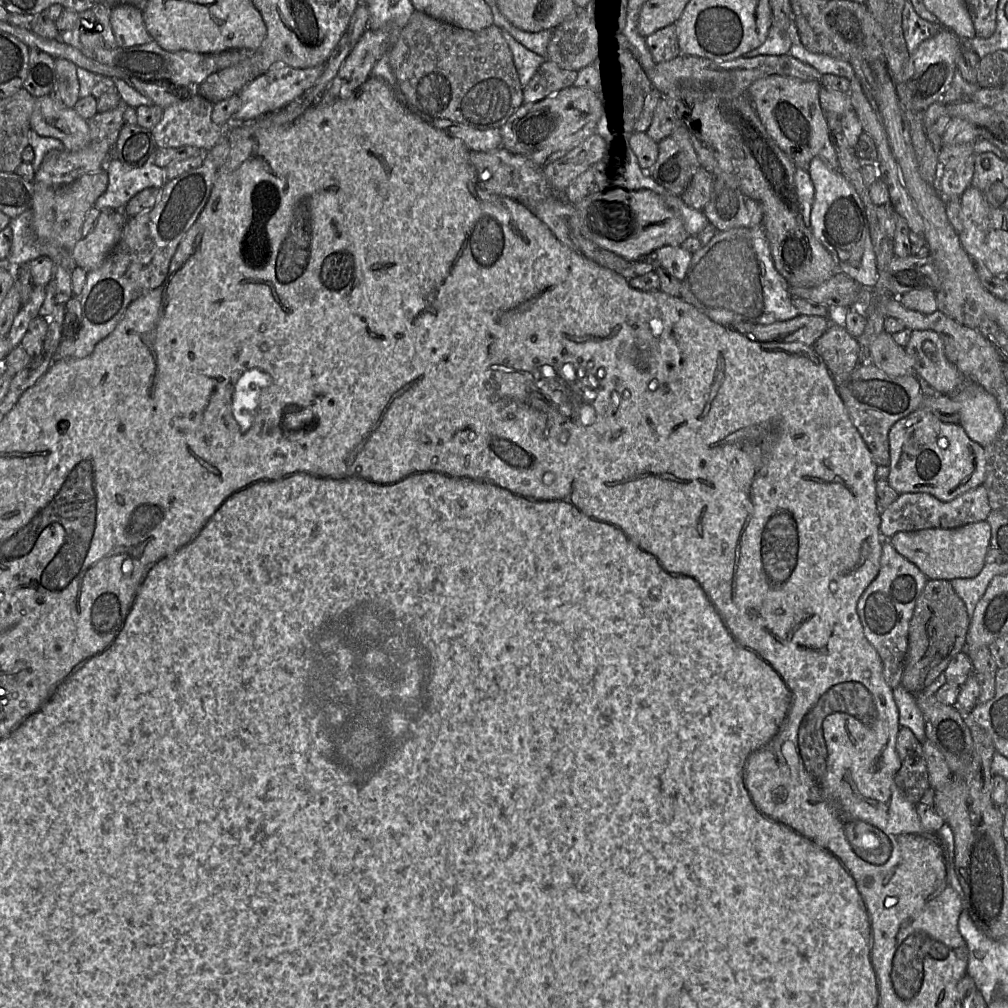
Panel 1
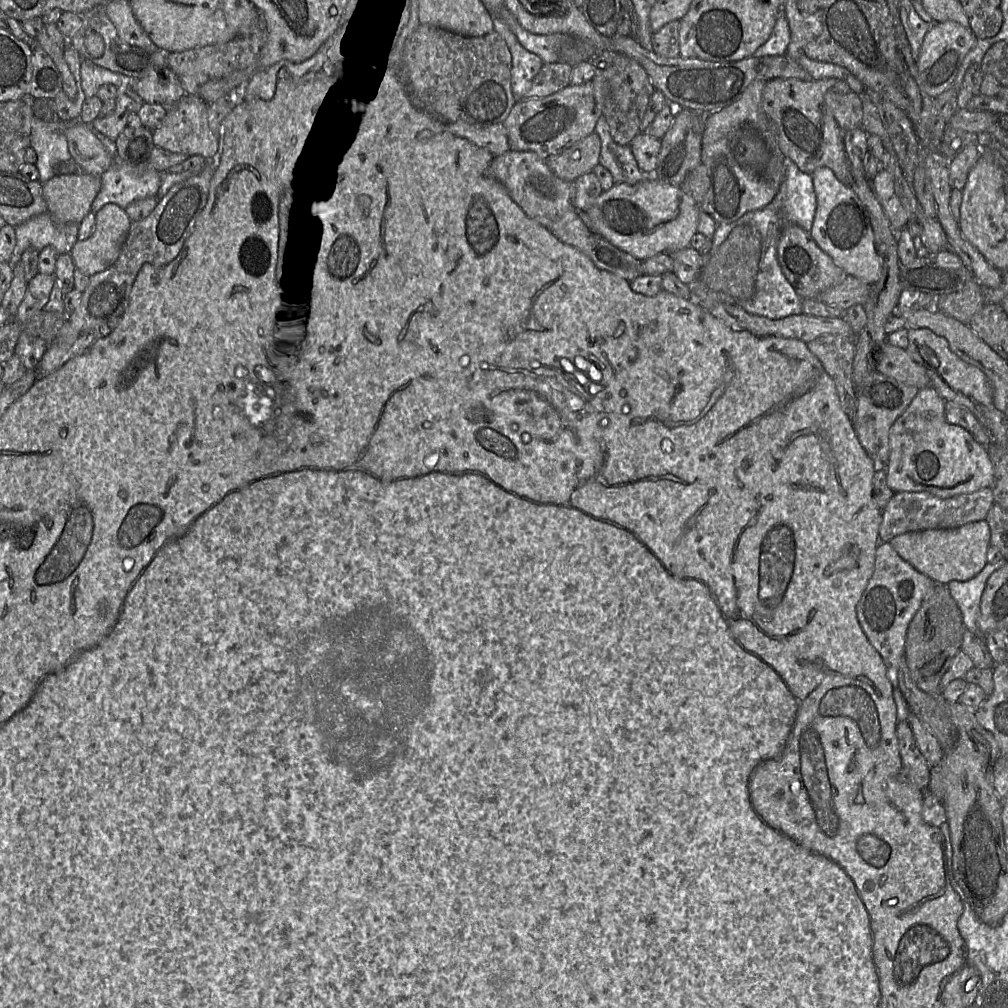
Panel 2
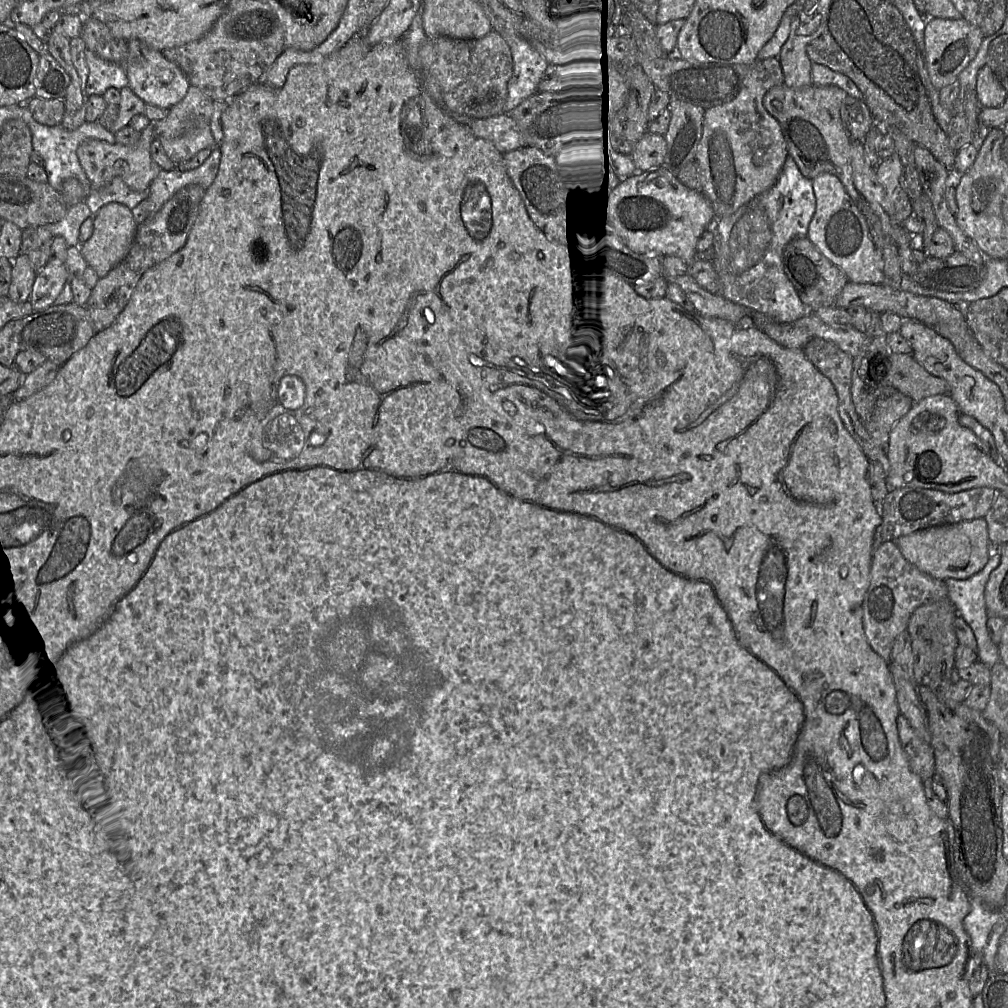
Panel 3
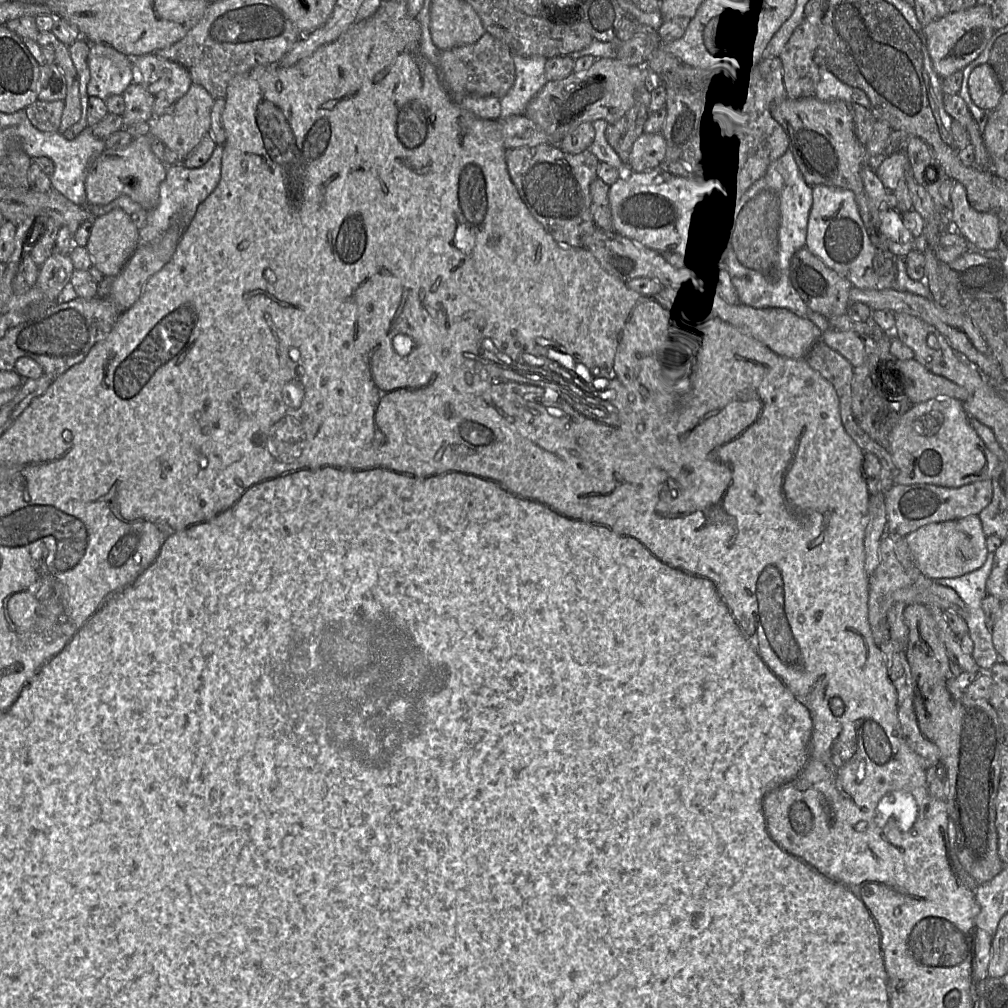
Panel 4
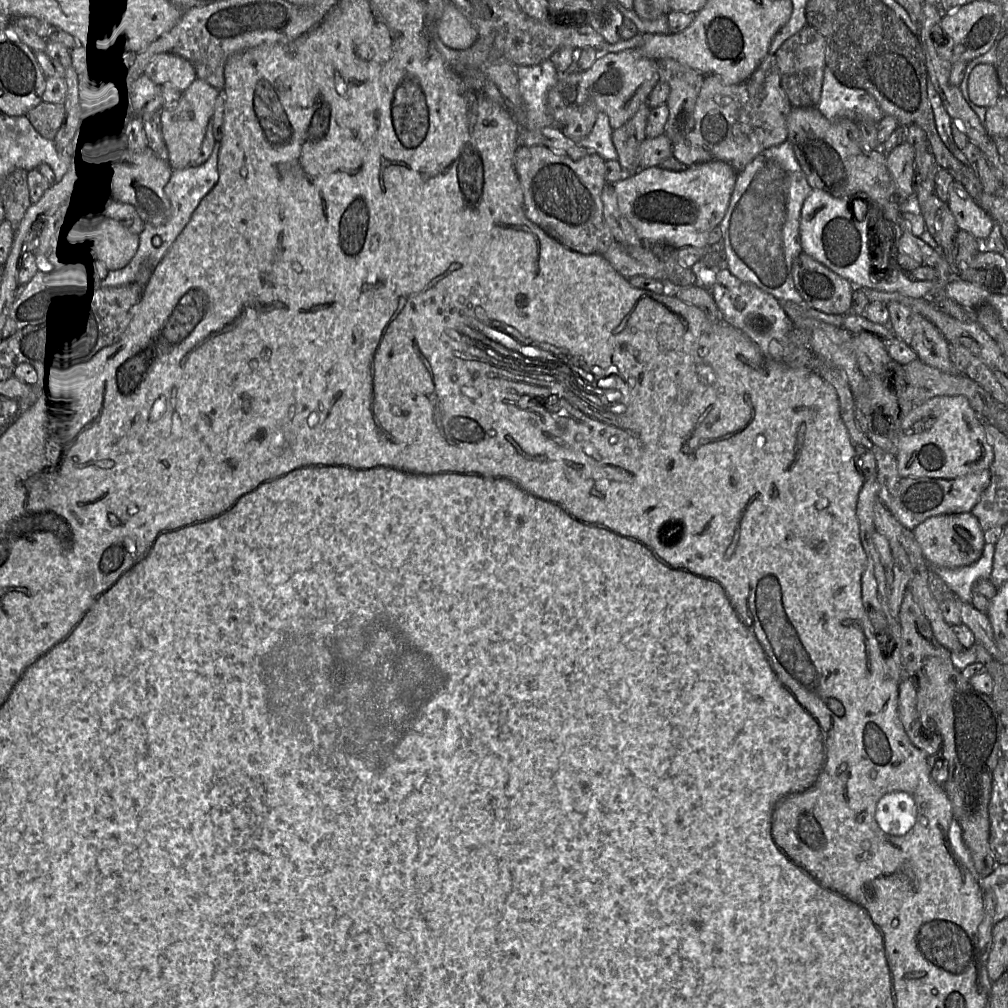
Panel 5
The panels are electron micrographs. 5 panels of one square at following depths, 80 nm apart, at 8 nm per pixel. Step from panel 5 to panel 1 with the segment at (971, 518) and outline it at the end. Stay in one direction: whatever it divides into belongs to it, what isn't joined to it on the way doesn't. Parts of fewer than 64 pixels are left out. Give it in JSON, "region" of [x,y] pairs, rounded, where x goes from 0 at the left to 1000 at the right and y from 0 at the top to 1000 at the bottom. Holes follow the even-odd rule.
{"region":[[[975,516],[944,525],[923,524],[896,527],[889,529],[882,537],[895,552],[906,558],[922,575],[942,576],[948,573],[966,573],[978,560],[978,550],[983,543],[983,522],[979,516]]]}

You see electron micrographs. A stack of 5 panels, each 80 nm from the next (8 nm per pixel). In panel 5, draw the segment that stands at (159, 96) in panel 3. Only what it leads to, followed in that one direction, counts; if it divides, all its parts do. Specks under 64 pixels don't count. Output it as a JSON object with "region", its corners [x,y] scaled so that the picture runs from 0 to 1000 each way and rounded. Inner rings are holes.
{"region":[[[168,53],[152,56],[143,69],[143,74],[160,86],[170,85],[181,92],[195,77],[188,61]]]}

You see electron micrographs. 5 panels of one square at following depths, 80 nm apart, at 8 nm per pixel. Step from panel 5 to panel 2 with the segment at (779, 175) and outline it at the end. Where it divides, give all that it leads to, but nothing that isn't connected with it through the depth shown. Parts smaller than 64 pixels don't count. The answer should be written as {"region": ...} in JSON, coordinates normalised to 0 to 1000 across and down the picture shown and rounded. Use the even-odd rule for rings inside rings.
{"region":[[[780,160],[779,175],[776,181],[774,182],[773,188],[768,197],[761,204],[753,208],[741,210],[735,216],[733,216],[732,218],[728,220],[711,223],[706,235],[705,248],[701,253],[697,253],[697,263],[696,263],[695,269],[692,275],[687,281],[683,282],[683,285],[685,288],[684,298],[687,299],[688,301],[692,302],[693,304],[695,304],[697,307],[699,307],[702,310],[703,310],[702,307],[705,307],[709,303],[716,301],[716,302],[732,304],[744,312],[759,313],[764,316],[776,316],[785,313],[793,313],[797,311],[796,301],[795,301],[796,297],[792,294],[792,292],[790,291],[786,283],[780,277],[773,263],[772,256],[771,256],[771,244],[772,244],[772,239],[773,239],[775,229],[782,222],[790,222],[794,224],[795,226],[797,226],[798,228],[804,229],[808,219],[810,205],[811,205],[811,198],[810,198],[810,192],[808,189],[806,174],[796,171],[787,160]]]}

